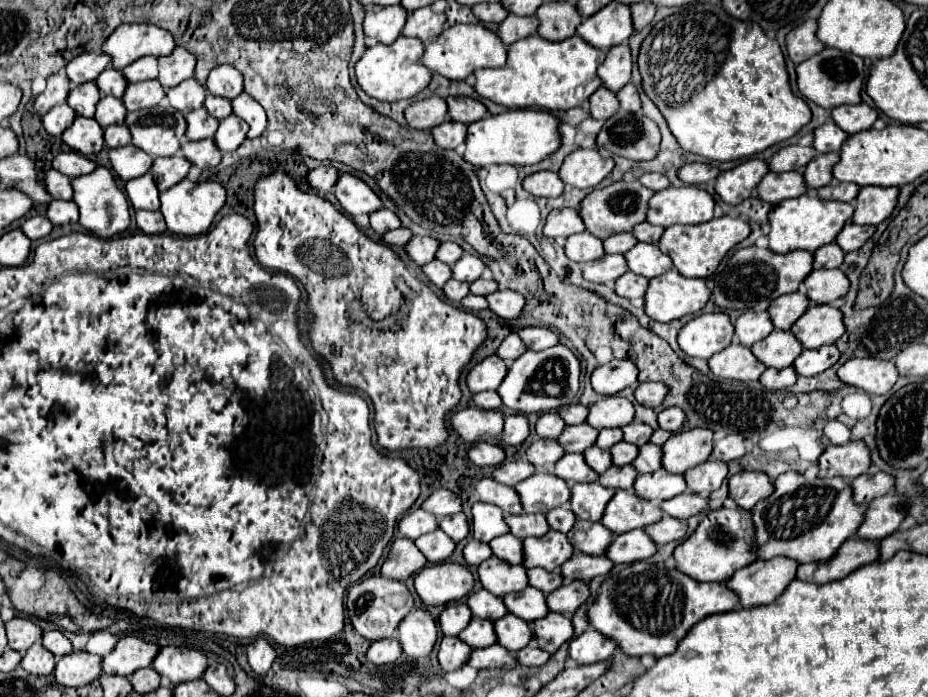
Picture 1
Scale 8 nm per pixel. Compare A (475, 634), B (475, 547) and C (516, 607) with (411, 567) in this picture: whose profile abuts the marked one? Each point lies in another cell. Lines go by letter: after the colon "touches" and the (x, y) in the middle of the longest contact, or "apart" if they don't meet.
A: apart
B: apart
C: apart

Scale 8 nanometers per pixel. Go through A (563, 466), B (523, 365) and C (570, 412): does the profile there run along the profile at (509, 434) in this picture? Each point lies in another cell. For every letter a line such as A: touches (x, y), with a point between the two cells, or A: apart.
A: apart
B: touches (520, 413)
C: apart

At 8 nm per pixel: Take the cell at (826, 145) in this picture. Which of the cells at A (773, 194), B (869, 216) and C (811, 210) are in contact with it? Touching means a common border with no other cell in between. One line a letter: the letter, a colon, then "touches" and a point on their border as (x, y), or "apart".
A: apart
B: apart
C: apart

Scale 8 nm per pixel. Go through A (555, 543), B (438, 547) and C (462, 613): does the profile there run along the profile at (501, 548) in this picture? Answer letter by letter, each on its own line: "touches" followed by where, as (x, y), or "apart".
A: touches (523, 552)
B: apart
C: apart

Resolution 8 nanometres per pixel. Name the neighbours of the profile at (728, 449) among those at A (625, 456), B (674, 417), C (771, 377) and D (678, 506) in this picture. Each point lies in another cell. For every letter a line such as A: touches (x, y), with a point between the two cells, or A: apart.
A: apart
B: apart
C: apart
D: apart

